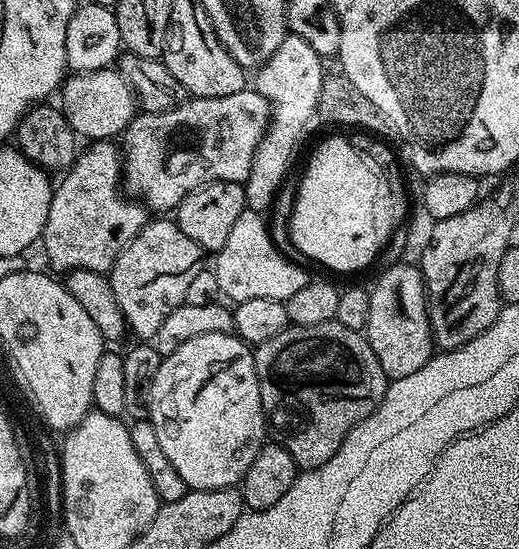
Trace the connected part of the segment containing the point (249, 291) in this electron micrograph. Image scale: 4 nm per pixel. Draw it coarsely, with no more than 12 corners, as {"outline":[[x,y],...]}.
{"outline":[[242,212],[213,260],[230,302],[284,302],[312,278]]}

